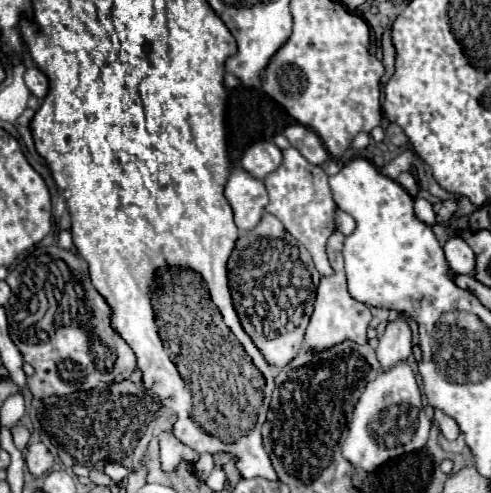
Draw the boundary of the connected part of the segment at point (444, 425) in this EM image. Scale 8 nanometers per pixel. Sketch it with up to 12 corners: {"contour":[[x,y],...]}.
{"contour":[[434,411],[442,435],[454,441],[460,435],[460,429],[454,419],[442,411]]}

